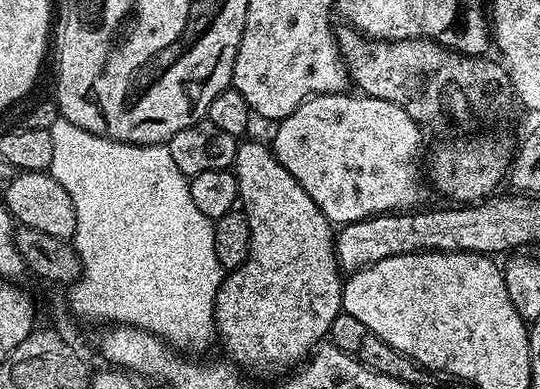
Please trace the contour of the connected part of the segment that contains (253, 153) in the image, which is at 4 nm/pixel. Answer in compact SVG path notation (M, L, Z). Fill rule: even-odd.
M247 140L239 141L233 172L239 188L241 211L247 216L251 238L245 263L230 270L217 291L213 329L217 341L228 353L226 356L236 366L244 370L271 368L291 371L306 361L312 350L330 334L333 319L337 319L343 307L344 278L335 257L332 222L319 210L317 203L309 199L301 183L281 167L268 146L266 149L259 141Z

